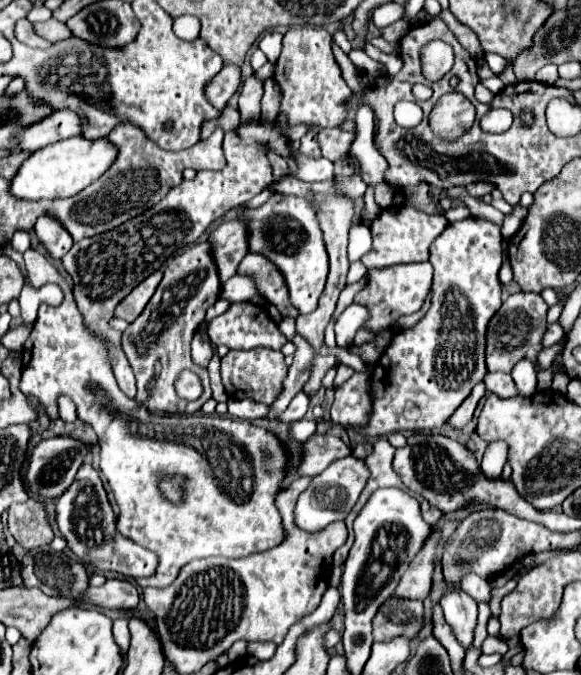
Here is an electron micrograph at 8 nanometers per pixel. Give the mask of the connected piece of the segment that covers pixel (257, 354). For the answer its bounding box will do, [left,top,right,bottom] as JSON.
[221,348,288,404]

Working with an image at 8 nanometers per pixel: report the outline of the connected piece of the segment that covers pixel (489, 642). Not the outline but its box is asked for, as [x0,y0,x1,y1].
[482,635,508,656]

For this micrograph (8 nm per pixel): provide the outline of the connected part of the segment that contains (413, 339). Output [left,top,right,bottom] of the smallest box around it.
[345,218,503,438]

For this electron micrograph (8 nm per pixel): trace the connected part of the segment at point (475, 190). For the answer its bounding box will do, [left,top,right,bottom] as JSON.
[467,182,493,196]

